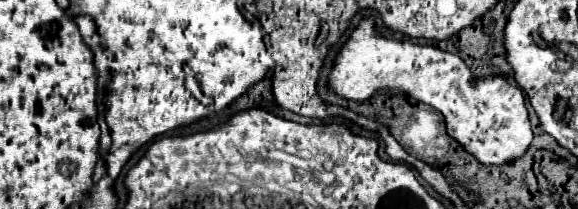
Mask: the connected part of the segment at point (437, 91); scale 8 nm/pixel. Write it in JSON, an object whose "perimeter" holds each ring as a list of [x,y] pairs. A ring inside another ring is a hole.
{"perimeter":[[[372,18],[360,22],[338,54],[330,74],[330,88],[346,100],[356,102],[364,102],[376,92],[404,92],[414,96],[418,102],[440,110],[446,118],[448,134],[486,166],[514,162],[522,158],[532,144],[532,126],[518,86],[508,80],[480,82],[460,56],[440,48],[382,38],[376,34]]]}

